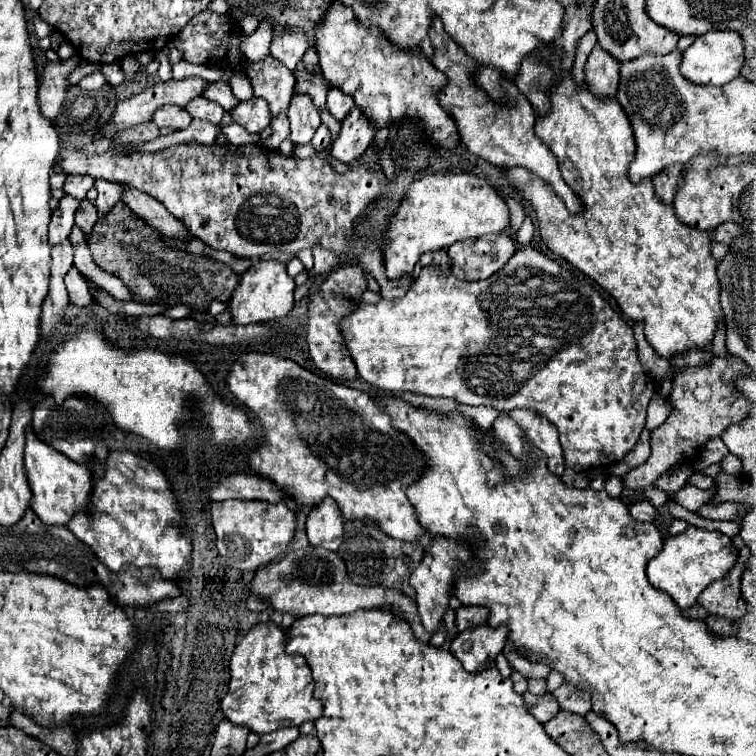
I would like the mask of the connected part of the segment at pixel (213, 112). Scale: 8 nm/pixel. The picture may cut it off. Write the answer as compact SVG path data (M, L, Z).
M195 99L195 103L189 103L187 105L187 111L197 117L197 119L203 119L203 121L209 121L209 123L215 123L219 125L221 119L223 119L223 109L219 107L219 103L215 101L209 101L209 99Z

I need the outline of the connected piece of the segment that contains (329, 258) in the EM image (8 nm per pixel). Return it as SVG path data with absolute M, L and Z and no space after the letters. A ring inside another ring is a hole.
M316 245L312 249L314 257L313 270L316 274L324 274L330 271L337 264L337 256L327 249Z

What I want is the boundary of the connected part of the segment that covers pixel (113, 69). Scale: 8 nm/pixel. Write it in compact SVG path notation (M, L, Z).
M109 63L109 65L103 65L103 67L101 67L101 71L105 73L107 81L109 81L113 87L121 85L121 83L126 80L125 73L123 69L119 67L119 63Z

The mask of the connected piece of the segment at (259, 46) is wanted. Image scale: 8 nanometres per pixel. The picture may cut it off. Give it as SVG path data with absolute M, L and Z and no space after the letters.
M263 19L251 37L245 37L241 43L241 51L251 61L261 61L269 55L269 43L273 39L273 23L271 19Z

